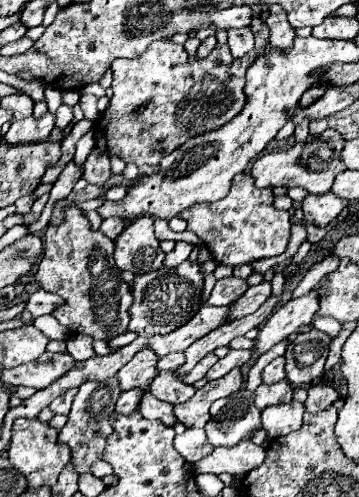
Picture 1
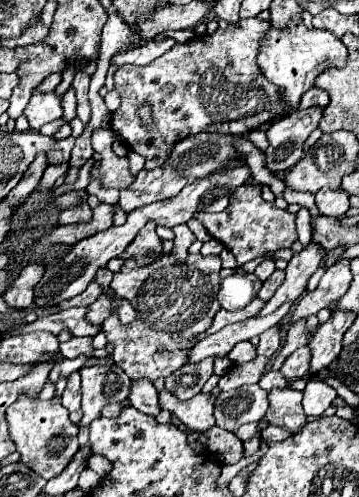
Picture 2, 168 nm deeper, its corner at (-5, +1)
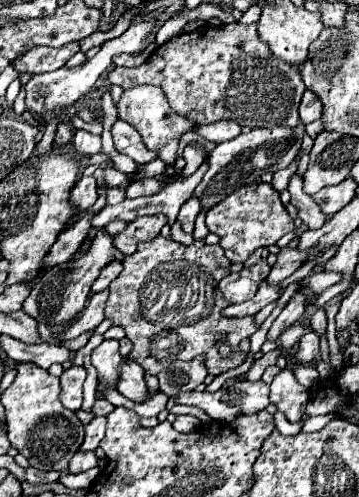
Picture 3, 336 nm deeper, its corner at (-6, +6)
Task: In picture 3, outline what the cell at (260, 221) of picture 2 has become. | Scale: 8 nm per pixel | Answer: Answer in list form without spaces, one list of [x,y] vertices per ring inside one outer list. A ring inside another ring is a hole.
[[[252,184],[234,190],[228,198],[216,204],[206,214],[206,226],[220,236],[220,246],[230,262],[246,262],[246,258],[260,246],[276,244],[284,234],[294,230],[294,220],[288,216],[280,194],[270,184]]]

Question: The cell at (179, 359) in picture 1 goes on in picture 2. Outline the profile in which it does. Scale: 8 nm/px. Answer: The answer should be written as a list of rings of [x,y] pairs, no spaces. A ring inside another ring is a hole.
[[[285,303],[283,307],[279,307],[275,313],[267,315],[267,317],[251,317],[241,323],[233,323],[229,327],[223,327],[221,331],[197,341],[195,347],[189,351],[187,363],[199,363],[201,359],[215,357],[215,355],[219,355],[219,357],[227,355],[235,343],[259,337],[269,327],[277,325],[287,315],[289,309],[291,309],[291,303]]]

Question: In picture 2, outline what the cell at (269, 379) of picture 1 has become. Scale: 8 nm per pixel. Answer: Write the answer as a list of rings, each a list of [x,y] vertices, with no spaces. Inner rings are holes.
[[[301,347],[297,351],[293,351],[285,363],[281,365],[281,375],[287,379],[287,381],[295,381],[295,379],[301,379],[305,377],[309,369],[309,349],[307,347]]]

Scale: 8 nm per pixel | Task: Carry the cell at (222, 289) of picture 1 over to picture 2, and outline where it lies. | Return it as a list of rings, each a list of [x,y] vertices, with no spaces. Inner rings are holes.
[[[235,273],[221,281],[217,299],[223,309],[237,311],[237,309],[243,309],[249,301],[253,301],[259,289],[261,289],[261,281],[255,275]]]

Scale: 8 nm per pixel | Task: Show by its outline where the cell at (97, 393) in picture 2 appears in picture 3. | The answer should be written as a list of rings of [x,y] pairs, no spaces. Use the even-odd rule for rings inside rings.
[[[104,340],[98,348],[92,352],[92,364],[98,370],[98,380],[106,380],[116,384],[118,380],[118,366],[122,362],[122,356],[118,352],[118,340]]]

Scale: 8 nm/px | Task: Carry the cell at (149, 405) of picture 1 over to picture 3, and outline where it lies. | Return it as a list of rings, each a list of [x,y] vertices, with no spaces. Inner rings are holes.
[[[122,358],[122,366],[118,368],[118,392],[136,402],[146,400],[148,386],[144,382],[144,370],[130,358]]]

